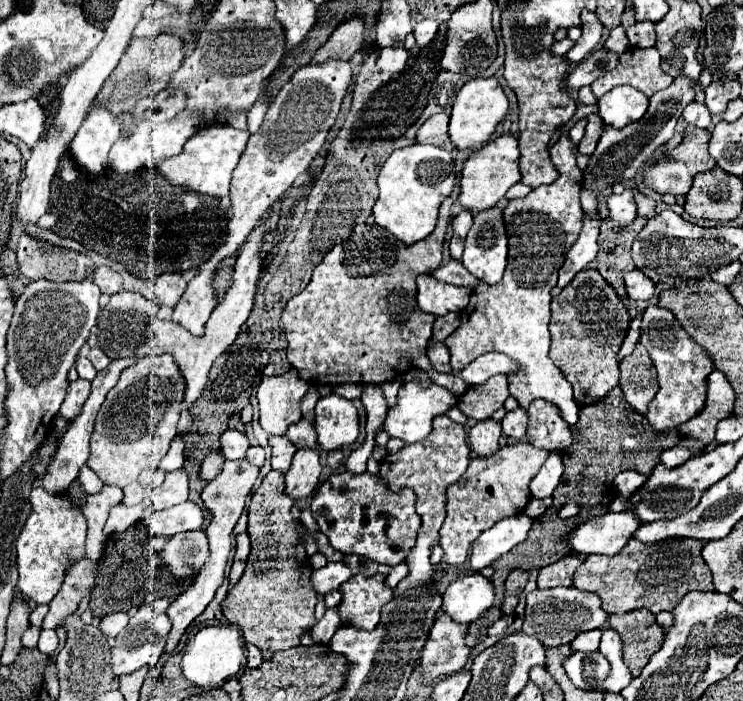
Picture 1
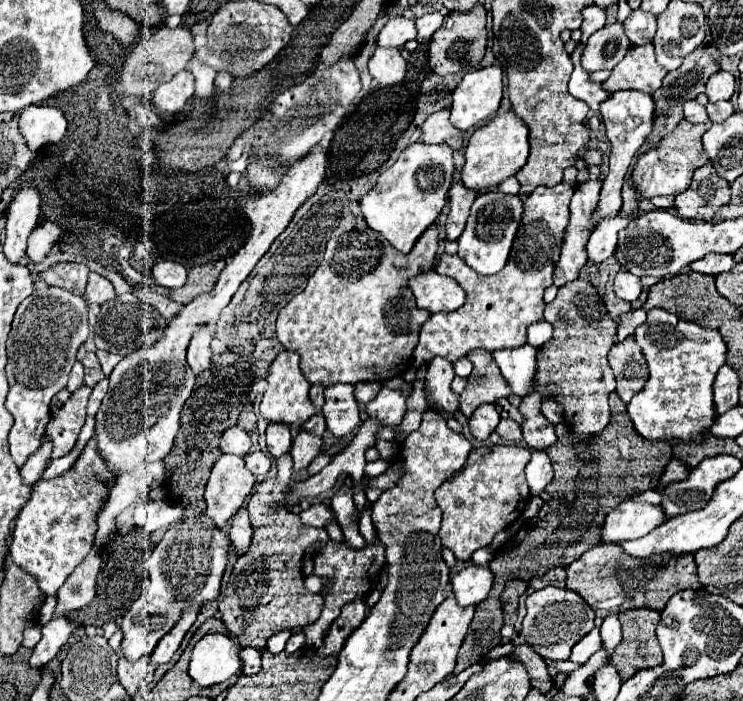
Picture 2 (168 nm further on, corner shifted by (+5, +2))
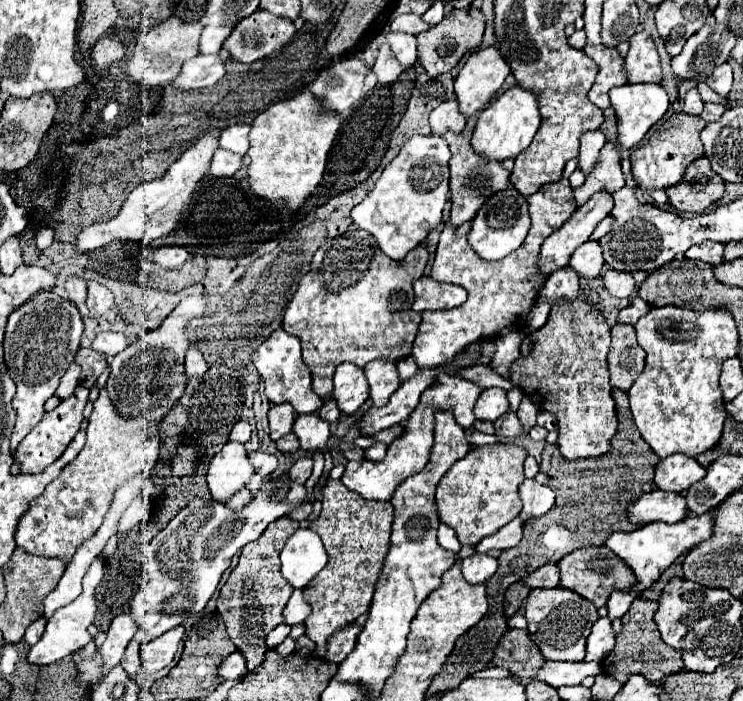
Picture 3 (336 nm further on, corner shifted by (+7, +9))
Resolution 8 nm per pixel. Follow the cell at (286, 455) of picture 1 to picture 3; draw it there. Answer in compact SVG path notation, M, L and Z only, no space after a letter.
M281 404L269 410L269 426L271 426L271 440L279 440L293 430L295 410L291 404Z

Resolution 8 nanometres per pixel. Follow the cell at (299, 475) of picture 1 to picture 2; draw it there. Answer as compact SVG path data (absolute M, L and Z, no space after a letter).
M297 433L293 437L291 445L291 457L293 457L293 471L299 473L309 467L309 463L319 455L321 451L321 437L311 433Z

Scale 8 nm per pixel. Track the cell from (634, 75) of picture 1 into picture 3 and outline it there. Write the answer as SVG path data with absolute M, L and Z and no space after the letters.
M645 30L637 32L629 42L631 42L631 48L625 56L625 72L629 74L629 82L631 84L639 84L639 82L659 84L663 74L661 74L659 54L649 32Z

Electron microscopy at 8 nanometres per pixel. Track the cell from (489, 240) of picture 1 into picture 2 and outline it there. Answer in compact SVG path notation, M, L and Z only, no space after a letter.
M491 191L487 195L477 195L467 225L459 237L459 257L477 273L493 275L505 267L513 237L519 227L519 217L523 213L519 195L505 195L501 191Z

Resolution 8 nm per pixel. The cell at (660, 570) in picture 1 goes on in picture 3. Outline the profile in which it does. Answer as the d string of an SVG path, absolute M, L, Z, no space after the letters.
M589 546L589 548L579 548L575 552L571 552L569 556L565 556L559 564L559 574L561 574L561 580L559 580L559 586L561 588L567 588L567 590L573 590L577 594L581 594L583 598L591 600L597 608L605 606L607 604L607 598L613 590L625 590L625 588L631 588L635 584L635 578L633 578L633 572L629 572L629 566L625 566L609 548L605 546Z

